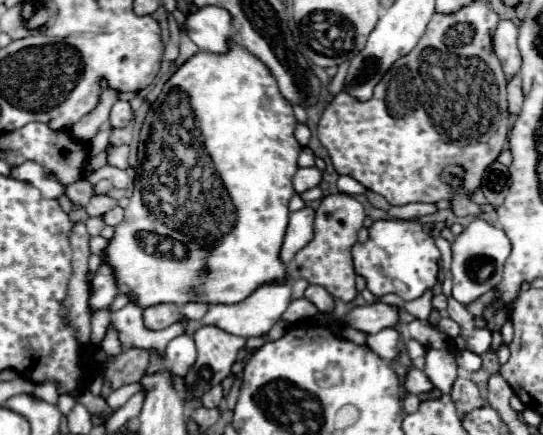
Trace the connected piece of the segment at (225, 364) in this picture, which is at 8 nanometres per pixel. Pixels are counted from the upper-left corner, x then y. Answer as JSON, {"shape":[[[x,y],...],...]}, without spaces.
{"shape":[[[202,325],[194,333],[194,341],[198,347],[198,359],[184,377],[186,399],[202,397],[206,389],[220,385],[230,373],[238,349],[242,349],[246,343],[244,337],[230,335],[214,325]]]}

